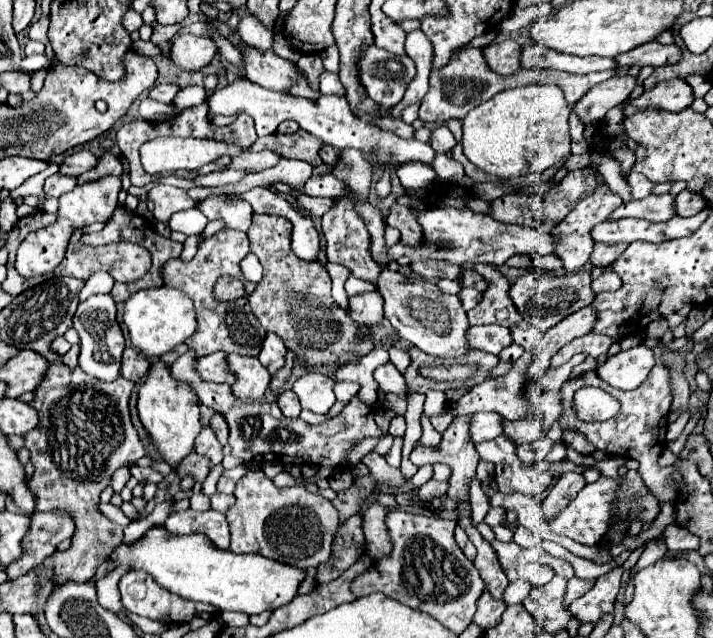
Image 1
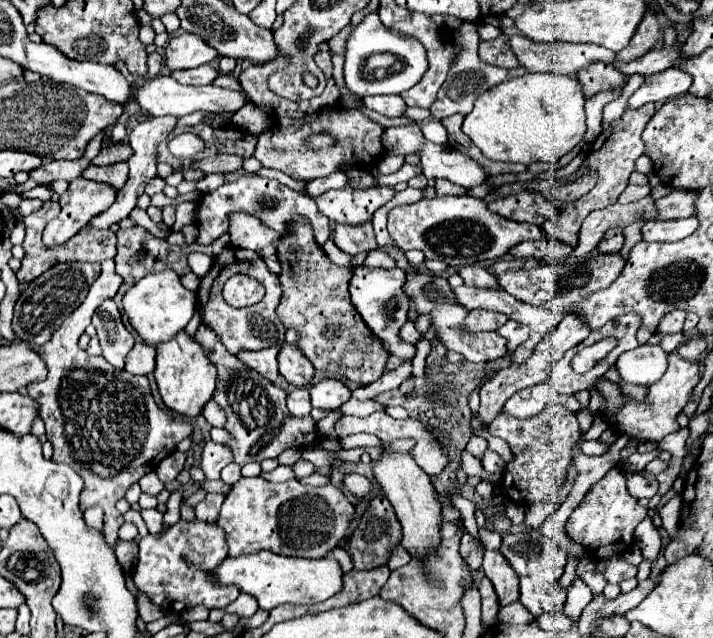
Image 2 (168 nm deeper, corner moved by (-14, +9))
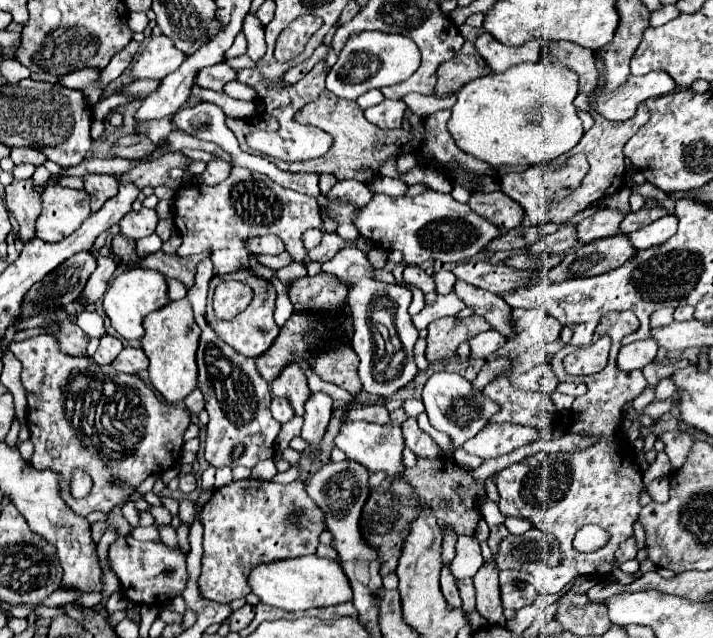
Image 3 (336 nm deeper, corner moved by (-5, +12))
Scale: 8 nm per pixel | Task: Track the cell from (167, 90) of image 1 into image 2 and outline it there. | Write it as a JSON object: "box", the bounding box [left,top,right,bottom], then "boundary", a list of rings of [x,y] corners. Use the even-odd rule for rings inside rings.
{"box":[171,65,219,85],"boundary":[[[203,65],[197,69],[187,69],[187,71],[173,71],[171,77],[179,81],[181,85],[211,85],[219,71],[213,65]]]}

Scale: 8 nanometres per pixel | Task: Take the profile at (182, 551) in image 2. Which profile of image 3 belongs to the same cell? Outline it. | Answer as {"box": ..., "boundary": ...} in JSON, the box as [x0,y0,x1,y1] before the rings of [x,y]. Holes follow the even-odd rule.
{"box":[108,524,188,606],"boundary":[[[162,524],[156,526],[162,542],[138,542],[132,536],[118,538],[114,544],[110,544],[108,558],[112,562],[112,568],[116,576],[122,582],[122,592],[130,600],[144,604],[144,606],[166,606],[174,596],[182,594],[188,584],[188,570],[186,570],[186,558],[188,554],[182,552],[180,548],[170,548],[176,546],[176,530],[172,524]]]}

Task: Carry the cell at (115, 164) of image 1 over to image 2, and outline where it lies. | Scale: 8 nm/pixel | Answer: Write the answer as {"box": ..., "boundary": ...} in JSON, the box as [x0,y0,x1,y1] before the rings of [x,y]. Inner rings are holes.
{"box":[81,163,129,189],"boundary":[[[115,163],[115,165],[107,165],[107,167],[97,167],[97,165],[89,165],[81,177],[83,179],[91,179],[97,183],[105,183],[111,185],[113,189],[121,189],[127,181],[127,173],[129,173],[129,165],[127,163]]]}

